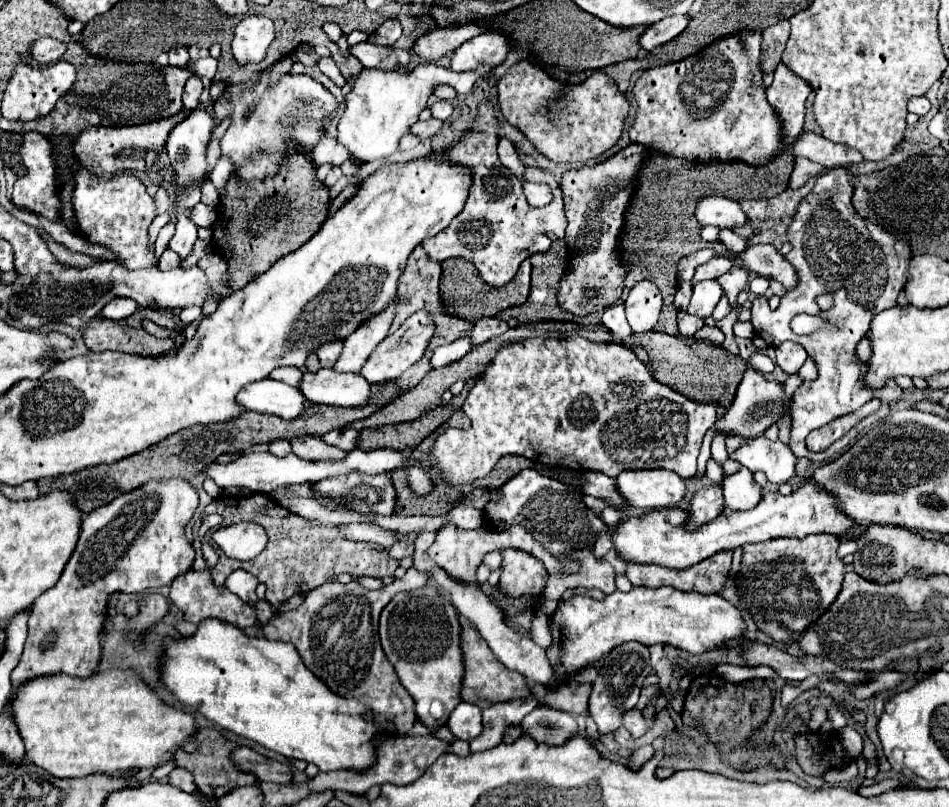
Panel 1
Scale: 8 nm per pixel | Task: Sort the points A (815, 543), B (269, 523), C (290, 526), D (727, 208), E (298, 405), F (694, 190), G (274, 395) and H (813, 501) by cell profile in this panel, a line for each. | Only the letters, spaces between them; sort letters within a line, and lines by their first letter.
A
B C
D
E G
F
H

